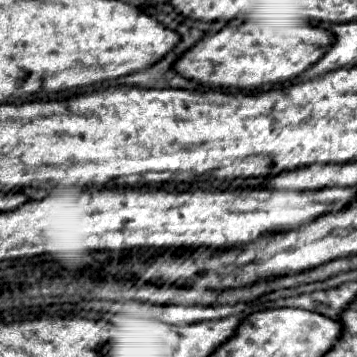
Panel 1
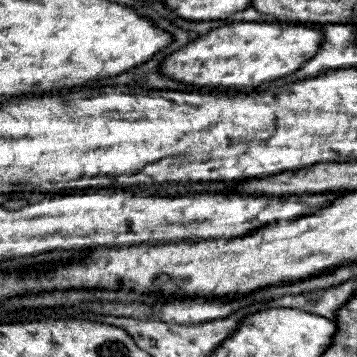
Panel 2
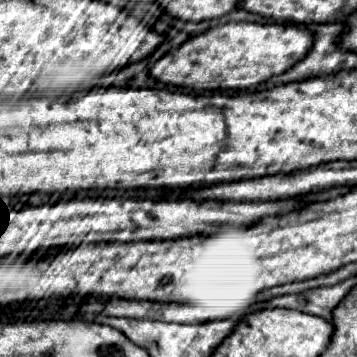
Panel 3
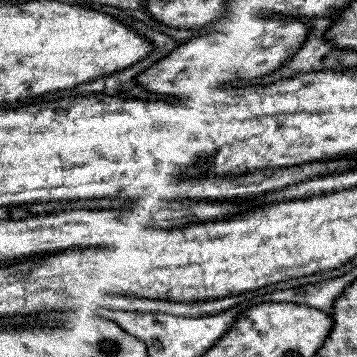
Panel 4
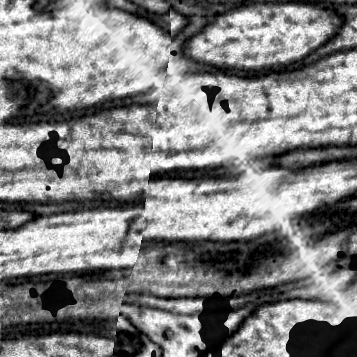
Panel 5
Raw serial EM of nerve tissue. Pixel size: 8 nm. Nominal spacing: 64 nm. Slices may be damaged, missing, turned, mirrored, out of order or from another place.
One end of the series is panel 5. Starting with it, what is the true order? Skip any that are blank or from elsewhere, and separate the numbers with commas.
5, 1, 2, 3, 4

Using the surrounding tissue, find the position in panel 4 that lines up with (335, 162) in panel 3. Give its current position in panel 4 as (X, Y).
(338, 155)

